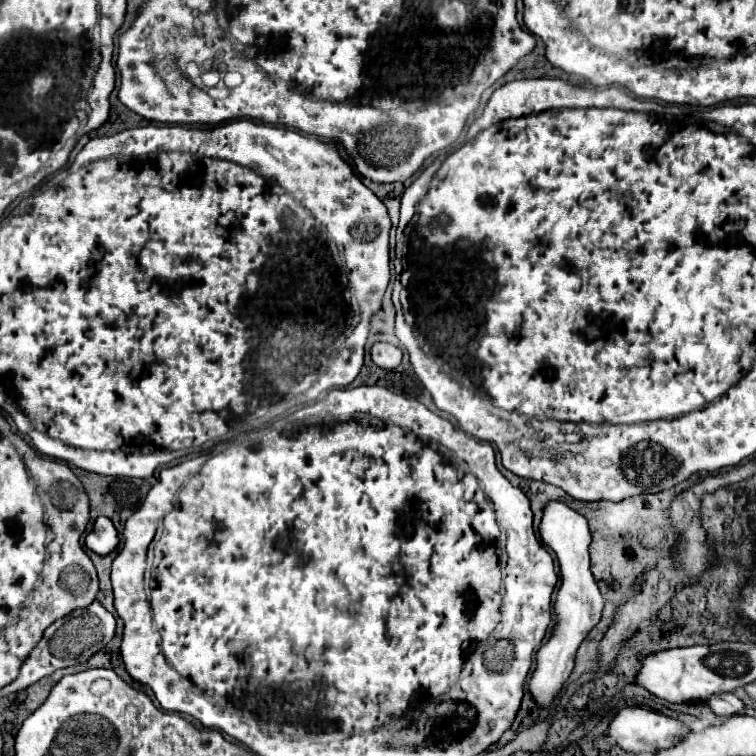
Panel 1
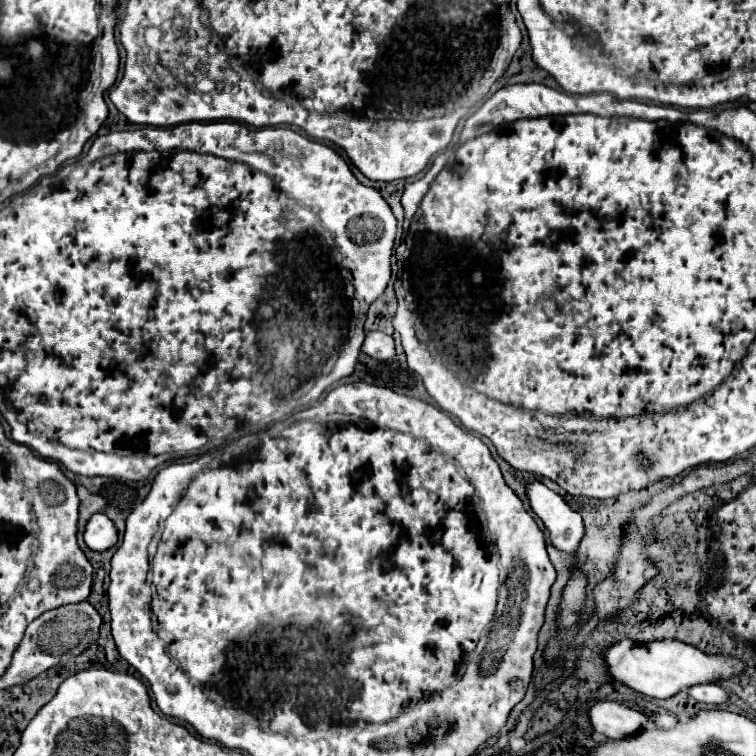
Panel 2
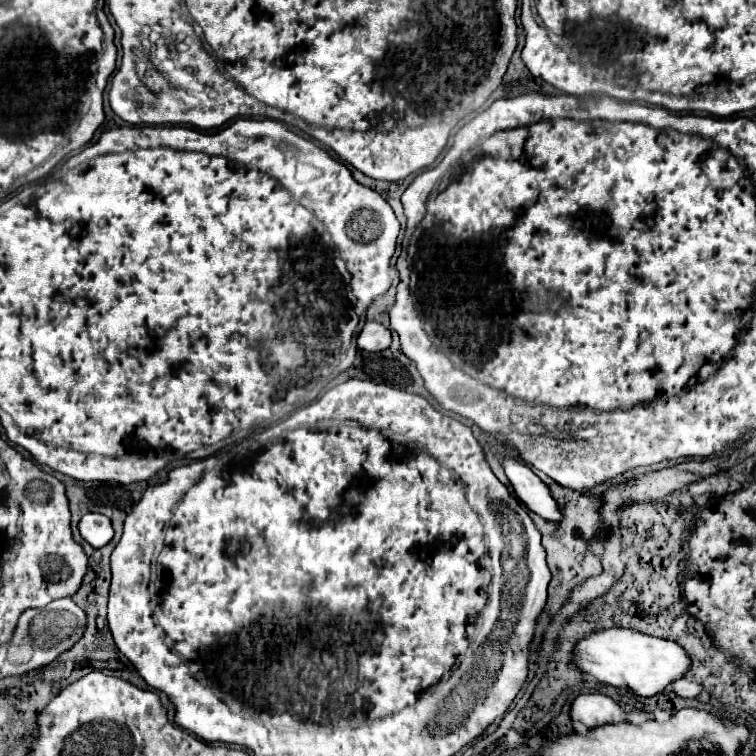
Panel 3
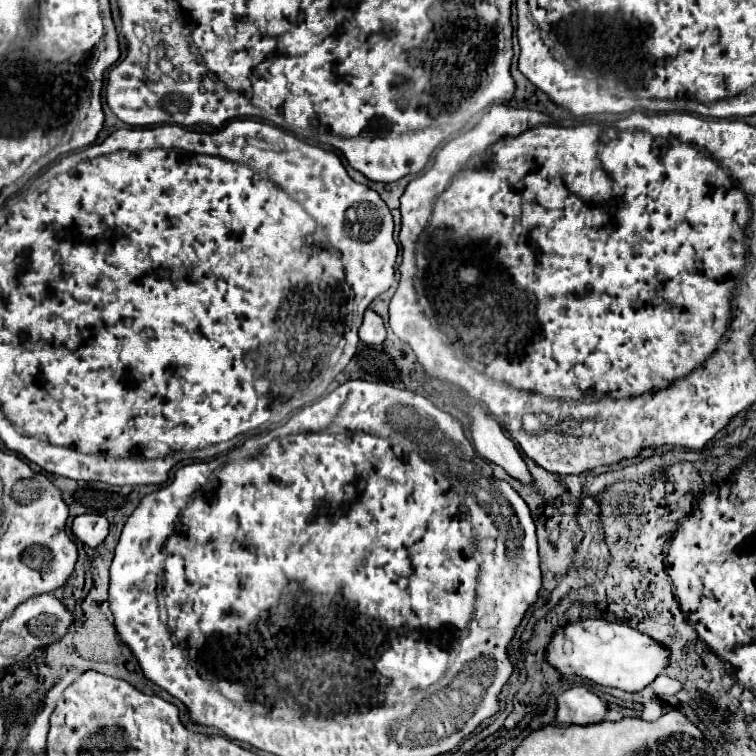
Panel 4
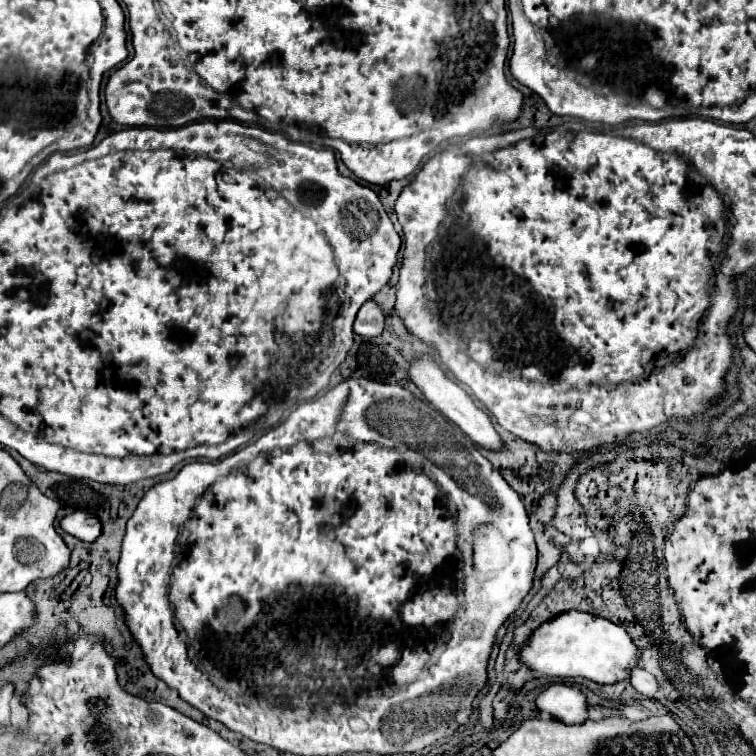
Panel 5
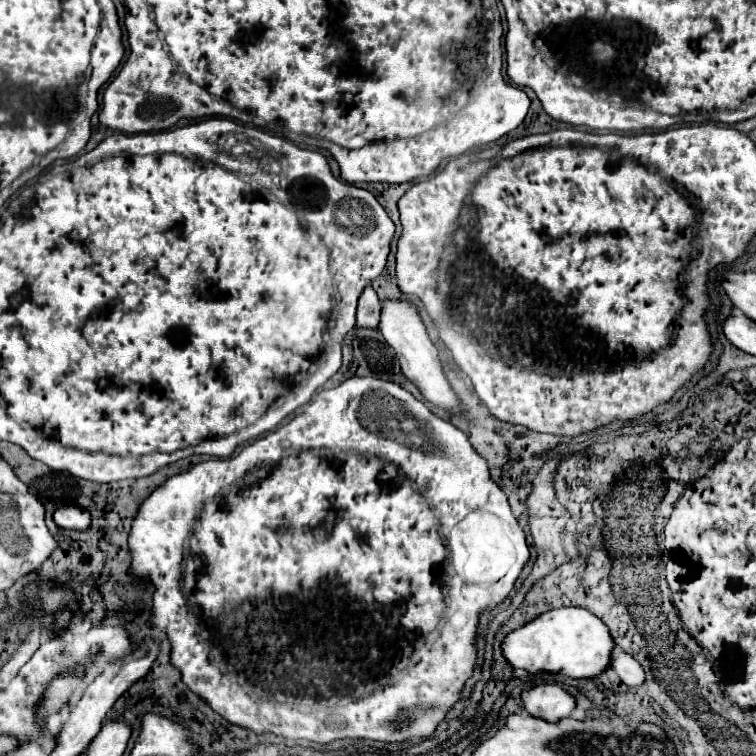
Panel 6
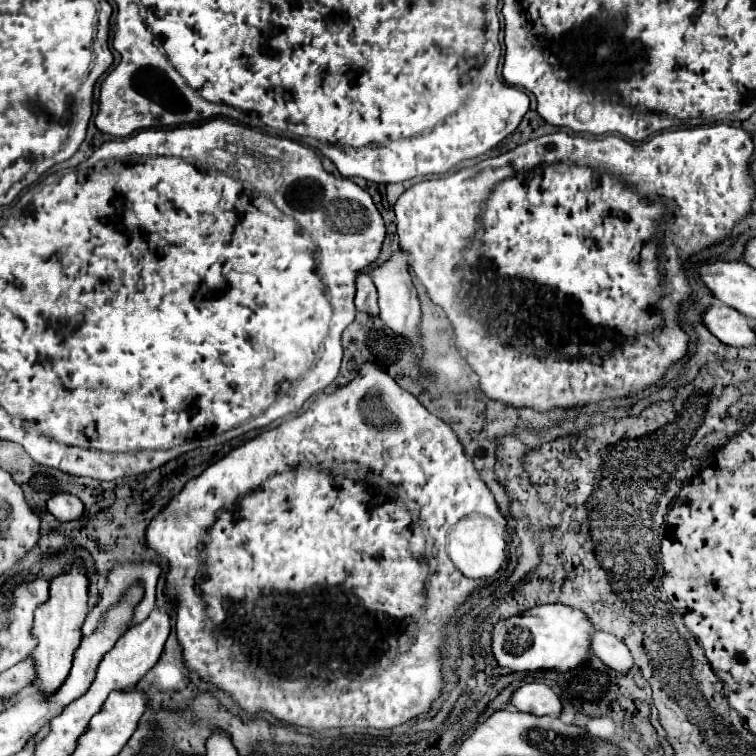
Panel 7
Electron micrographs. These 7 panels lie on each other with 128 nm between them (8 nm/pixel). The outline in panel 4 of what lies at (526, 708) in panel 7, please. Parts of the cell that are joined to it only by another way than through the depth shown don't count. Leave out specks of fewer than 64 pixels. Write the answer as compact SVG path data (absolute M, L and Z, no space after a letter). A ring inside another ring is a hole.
M572 686L558 696L558 722L562 726L570 724L596 724L602 722L610 706L598 694L590 692L586 686Z

